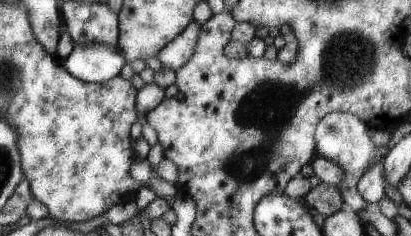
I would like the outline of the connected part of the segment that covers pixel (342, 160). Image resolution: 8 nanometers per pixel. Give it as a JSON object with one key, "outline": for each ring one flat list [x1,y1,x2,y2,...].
{"outline":[[333,111,319,122,314,137,317,144,317,155,332,159,345,172,344,179,337,186,345,197,345,205,348,208,362,212,368,202,359,194,358,182,361,175,370,167,371,159,378,149,367,133,369,127,363,119,353,113]]}

